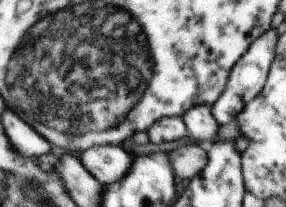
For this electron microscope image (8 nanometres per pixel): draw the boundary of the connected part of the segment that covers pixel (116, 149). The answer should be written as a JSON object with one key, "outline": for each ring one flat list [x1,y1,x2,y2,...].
{"outline":[[104,145,86,149,79,161,90,175,104,185,120,180,129,171,134,157,120,146]]}

